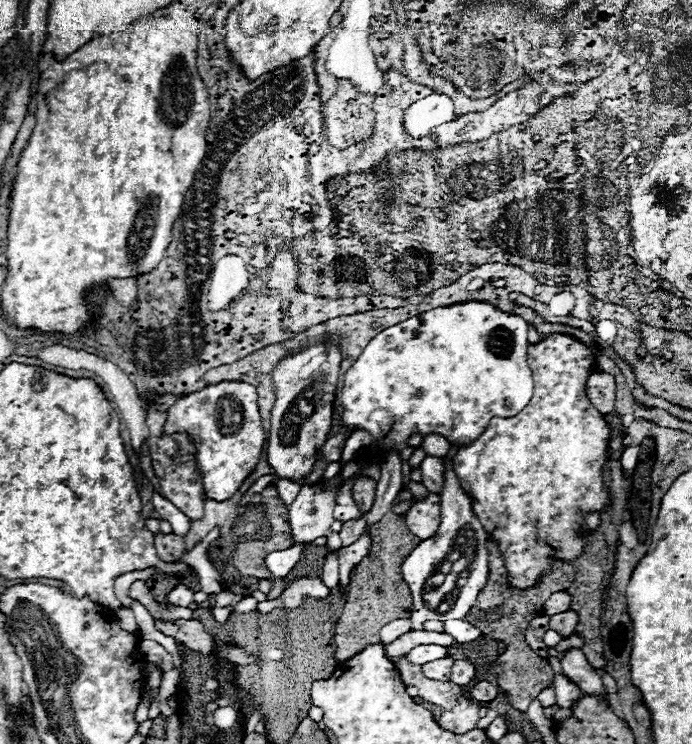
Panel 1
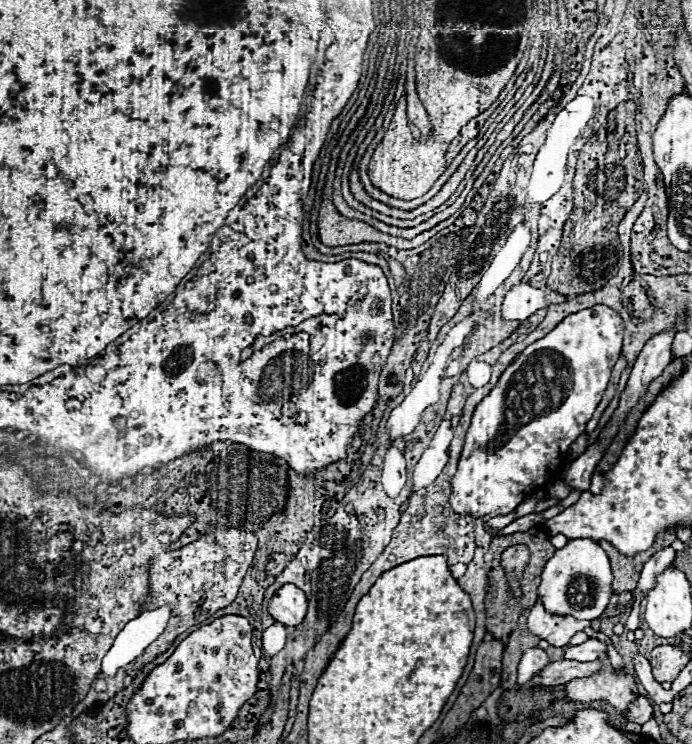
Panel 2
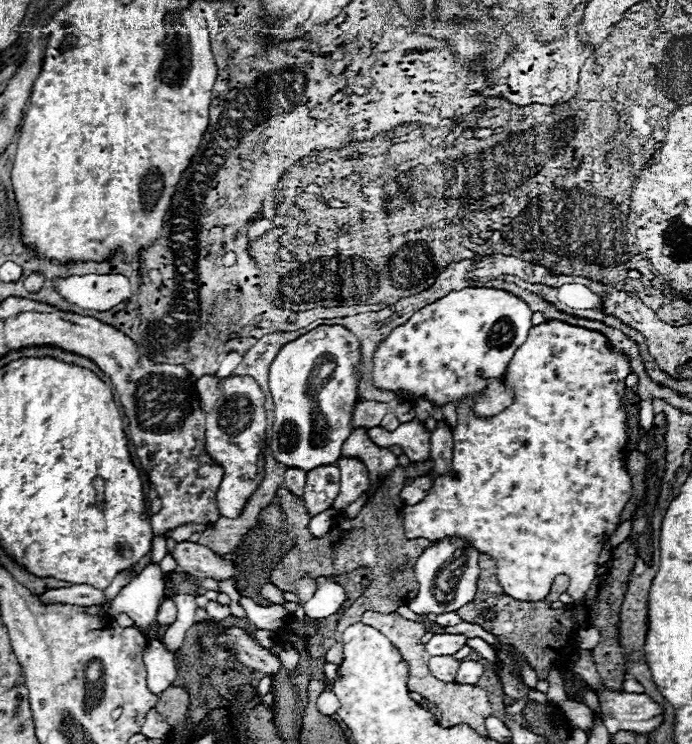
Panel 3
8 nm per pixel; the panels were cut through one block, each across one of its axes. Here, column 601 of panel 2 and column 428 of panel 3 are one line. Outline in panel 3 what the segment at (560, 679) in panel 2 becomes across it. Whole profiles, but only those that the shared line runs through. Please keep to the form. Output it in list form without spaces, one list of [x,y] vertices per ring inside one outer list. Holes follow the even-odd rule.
[[[434,656],[428,662],[430,674],[442,682],[456,682],[456,672],[460,666],[460,660],[454,656]]]

